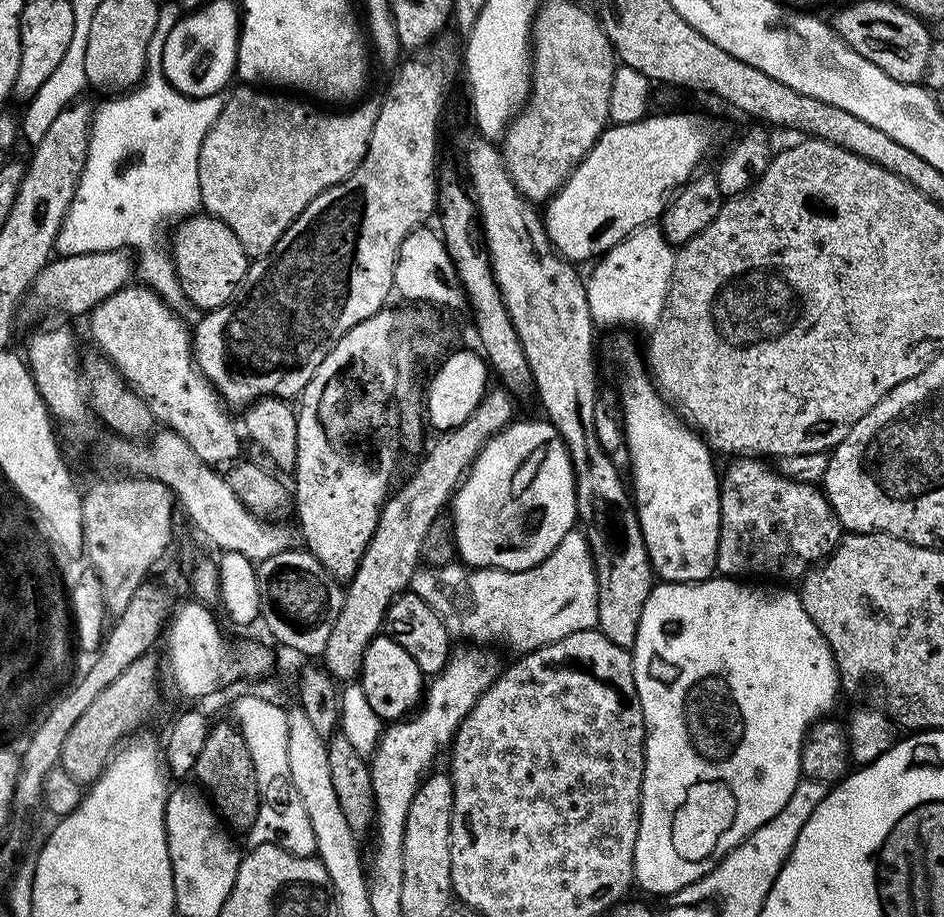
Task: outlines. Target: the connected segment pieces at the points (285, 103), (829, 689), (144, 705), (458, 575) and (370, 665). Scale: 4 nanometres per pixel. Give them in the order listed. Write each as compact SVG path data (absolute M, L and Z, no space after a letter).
M256 86L240 87L244 88L233 87L231 89L231 92L233 91L232 97L229 95L225 99L222 110L214 122L214 126L210 126L210 130L202 142L202 150L198 154L198 186L200 187L200 203L203 211L216 220L220 220L226 226L230 226L230 230L234 230L234 234L242 242L244 253L249 258L255 258L257 256L265 256L280 241L284 231L296 221L302 214L302 210L306 210L306 206L310 206L310 202L314 202L314 198L318 198L318 194L322 194L325 190L334 187L336 184L340 184L346 178L350 178L350 174L354 174L354 170L360 165L368 149L370 134L374 130L378 108L373 103L364 104L361 108L354 109L353 112L344 112L348 110L328 110L332 112L323 112L322 109L315 108L315 106L320 107L315 103L309 102L304 98L297 98L292 94L284 94L288 96L271 96L268 93L271 91L261 90Z
M717 575L715 578L700 580L696 584L655 585L642 608L642 622L638 624L638 638L631 648L632 665L636 693L642 706L644 719L644 773L640 787L640 825L638 838L634 842L634 877L648 892L671 897L695 880L701 880L711 868L719 864L727 852L733 852L742 841L758 826L770 822L800 785L800 755L804 745L804 735L817 720L827 717L836 704L838 693L838 673L836 660L822 638L818 626L806 614L799 595L792 592L767 592L764 588L751 588L751 583L740 578Z
M152 654L139 656L134 663L126 666L126 670L122 670L122 674L118 674L118 678L114 678L114 682L110 682L110 686L106 686L106 690L102 690L102 694L98 694L98 698L94 698L94 702L90 702L86 714L74 722L70 734L66 734L59 767L64 768L66 774L72 775L81 785L91 785L102 775L121 741L131 737L135 728L142 727L151 718L159 700L156 660Z
M573 530L566 534L566 538L562 538L562 542L558 542L556 549L546 557L545 560L540 564L535 564L532 568L527 568L521 572L503 572L500 568L478 568L469 571L467 567L459 566L444 566L439 570L424 570L428 572L421 571L418 576L418 584L420 584L424 589L422 589L422 595L429 604L433 606L440 606L440 603L444 603L443 611L447 613L449 617L460 616L456 620L456 624L460 627L460 632L464 636L469 636L472 641L477 645L484 644L487 640L501 640L504 644L509 644L510 647L516 651L516 654L523 654L526 652L533 652L536 648L541 648L544 644L549 644L555 640L561 640L566 638L566 634L574 634L578 630L586 630L587 628L596 628L596 623L598 622L598 586L596 585L596 566L592 560L592 551L588 548L588 539L584 537L583 531Z
M378 634L370 642L370 646L366 646L366 652L362 654L358 683L360 689L366 694L366 702L370 702L370 710L378 714L381 722L405 719L420 707L426 691L426 676L421 672L418 662L414 662L414 658L410 658L410 654L406 654L406 650L402 650L402 646L398 646L398 642L394 642L394 638L390 638L387 634Z

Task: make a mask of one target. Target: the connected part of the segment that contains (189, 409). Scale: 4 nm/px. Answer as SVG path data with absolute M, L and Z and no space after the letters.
M132 287L119 288L92 309L87 320L93 342L123 376L125 384L148 403L153 417L184 438L202 462L231 465L241 455L241 433L238 428L236 433L220 393L196 367L189 325L182 323L163 300L153 299L151 288Z

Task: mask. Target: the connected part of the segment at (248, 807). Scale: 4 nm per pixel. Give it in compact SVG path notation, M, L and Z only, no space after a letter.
M213 723L209 727L208 737L202 746L202 754L198 754L194 780L206 793L212 807L216 810L216 815L233 833L247 834L252 831L260 809L260 791L254 762L246 746L246 738L242 738L239 727L235 723Z

